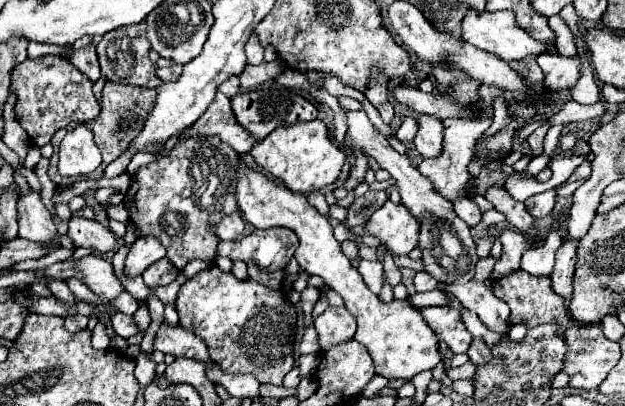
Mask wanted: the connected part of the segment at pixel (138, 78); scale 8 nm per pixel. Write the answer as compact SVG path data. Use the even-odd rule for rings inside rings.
M140 22L138 26L122 26L118 30L112 30L102 38L98 44L98 60L102 74L118 84L130 84L140 88L156 88L162 80L156 76L156 66L148 58L150 42L146 38L146 24Z

